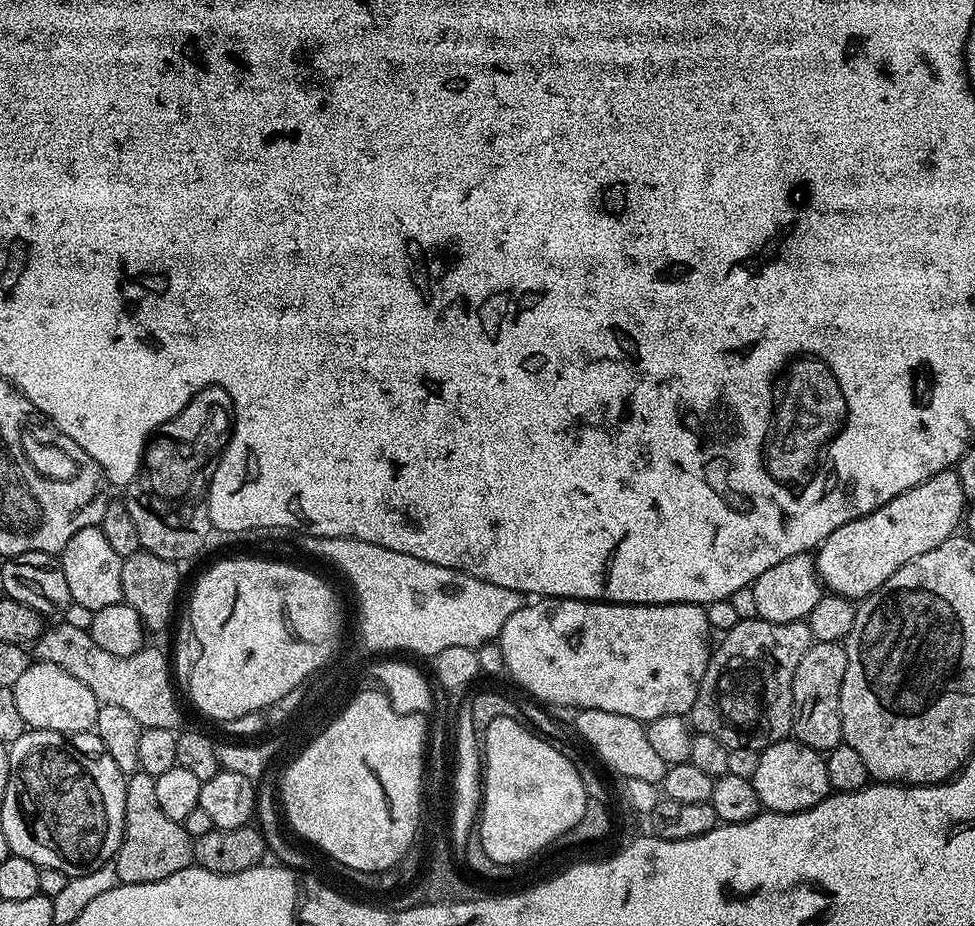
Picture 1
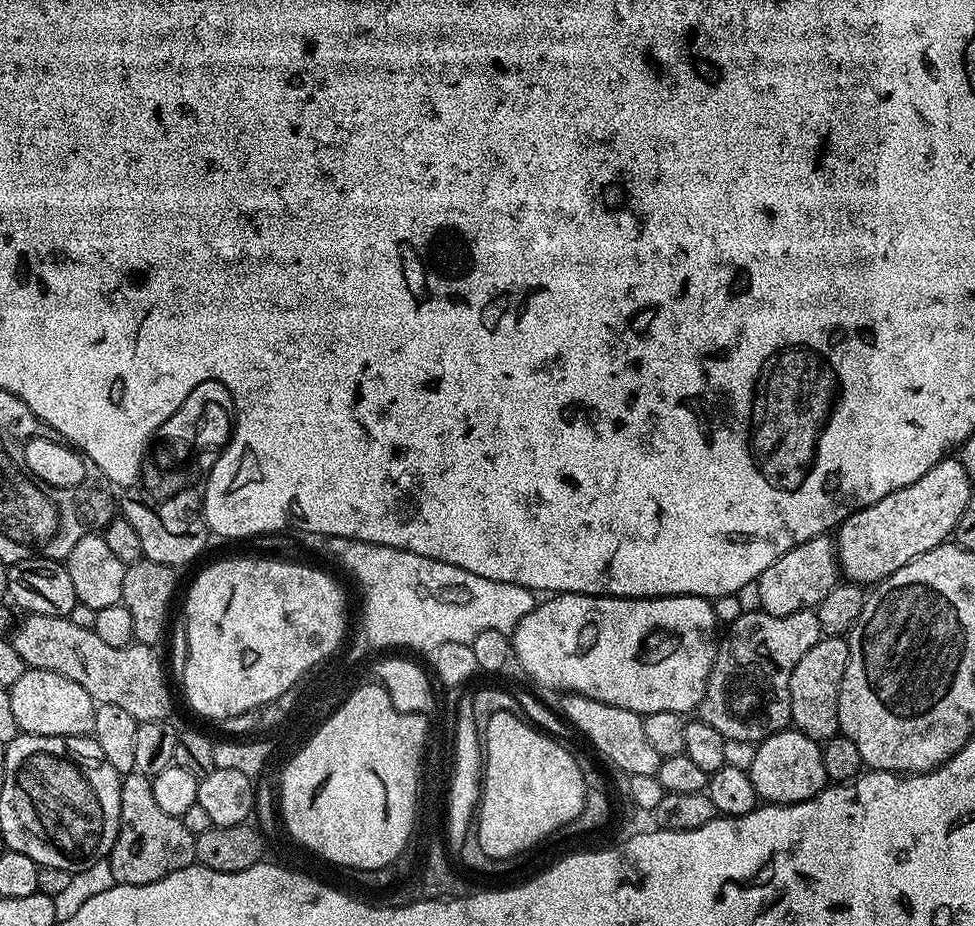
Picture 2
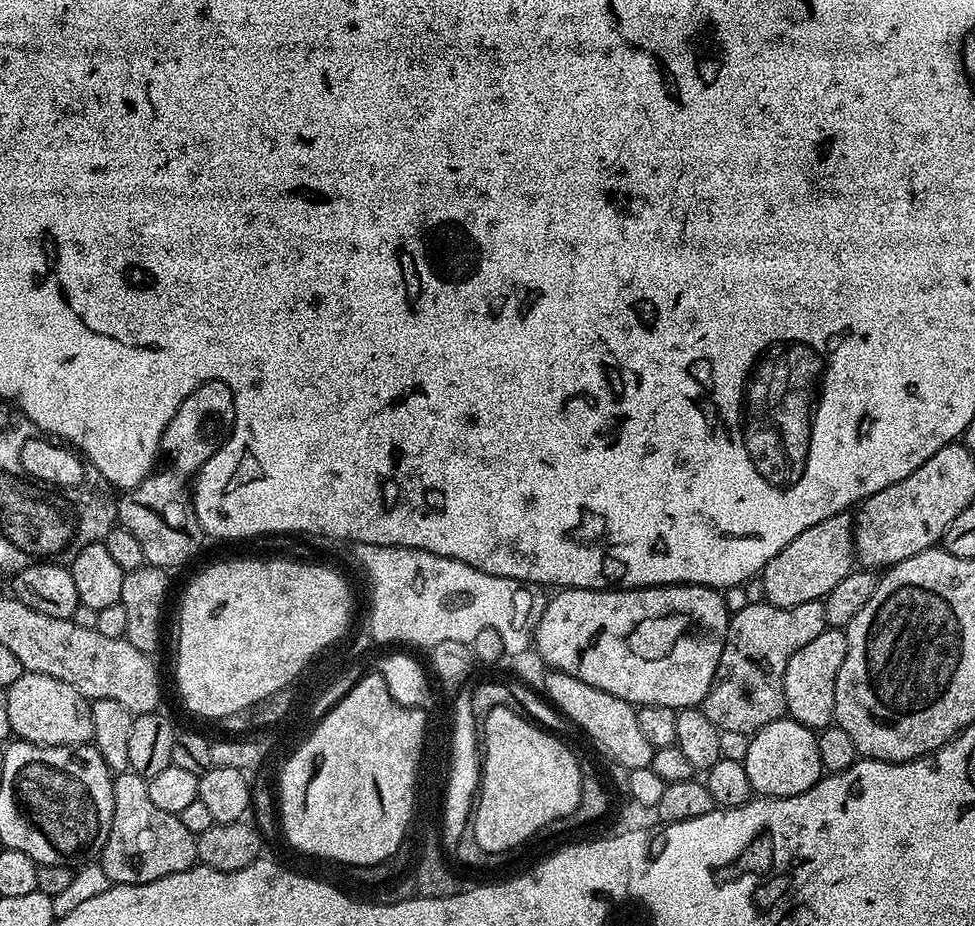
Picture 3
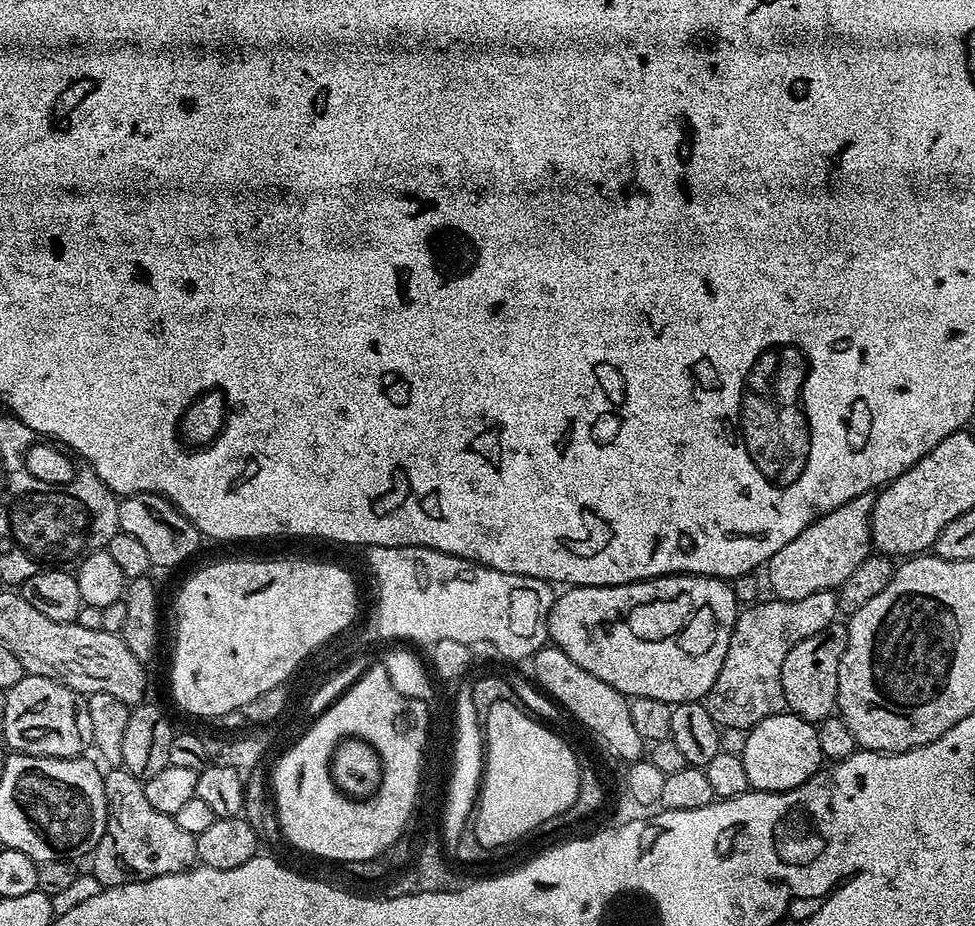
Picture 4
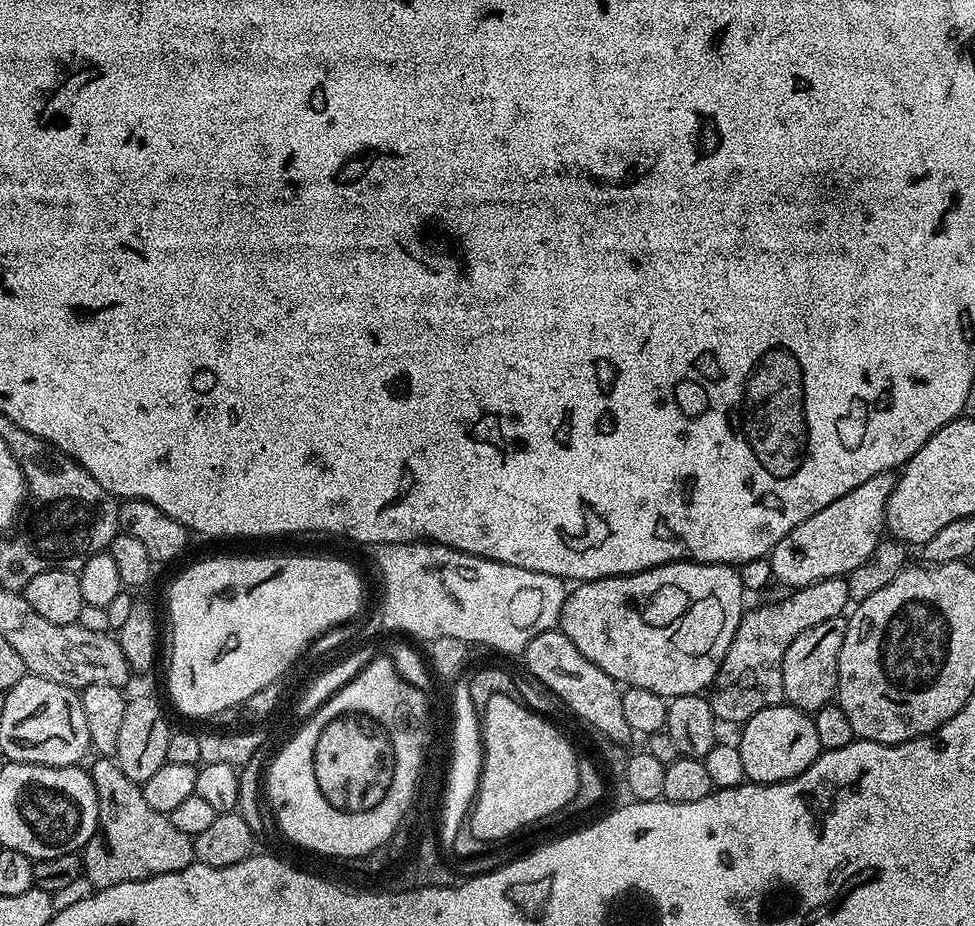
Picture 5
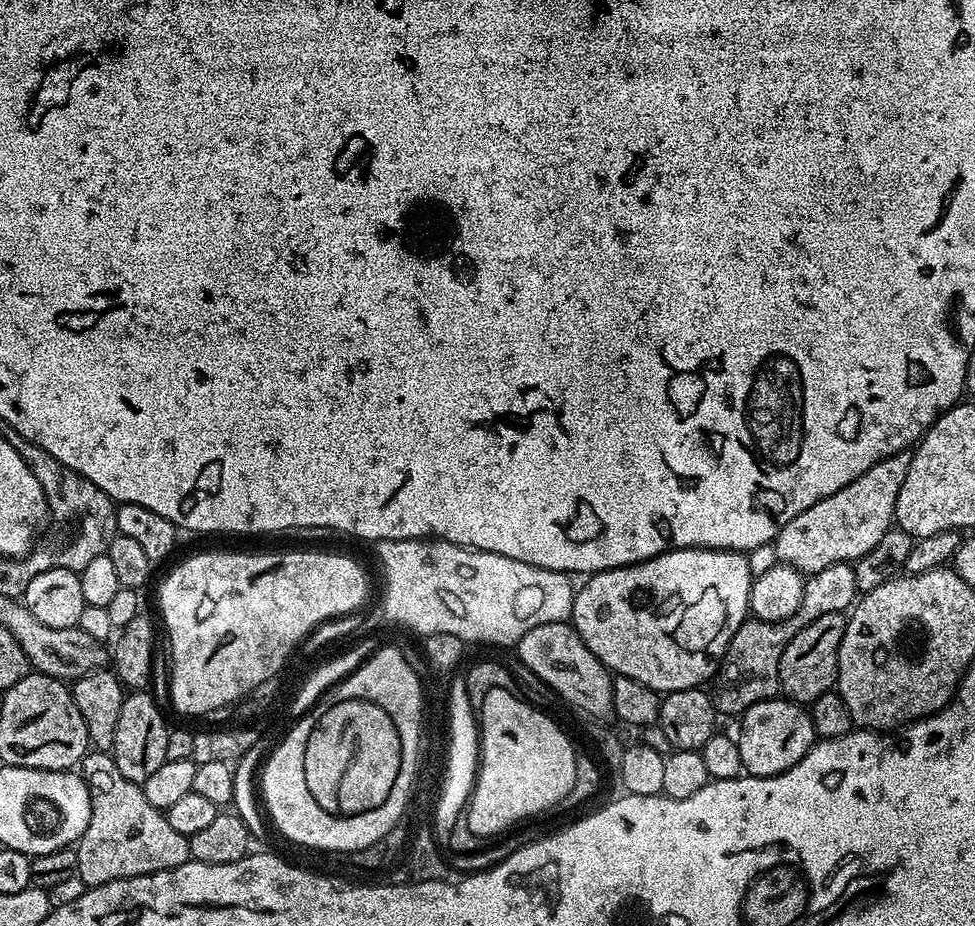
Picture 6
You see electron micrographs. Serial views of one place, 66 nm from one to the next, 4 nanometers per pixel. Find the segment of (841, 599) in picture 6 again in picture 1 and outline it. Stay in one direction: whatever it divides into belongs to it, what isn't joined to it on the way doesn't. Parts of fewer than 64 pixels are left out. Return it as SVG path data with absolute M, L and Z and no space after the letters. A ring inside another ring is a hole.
M742 618L738 622L738 626L734 626L734 630L723 633L720 645L713 647L710 652L710 659L706 670L702 674L702 682L698 686L698 698L694 698L694 706L690 713L690 724L697 733L705 732L714 738L718 738L718 742L725 744L729 750L736 748L749 748L752 754L759 754L768 748L774 742L782 742L789 739L794 732L794 713L792 711L792 683L794 682L794 674L798 670L798 662L802 662L802 654L806 654L806 650L810 650L810 646L814 643L812 639L812 631L807 622L803 620L795 620L794 622L766 622L759 618Z

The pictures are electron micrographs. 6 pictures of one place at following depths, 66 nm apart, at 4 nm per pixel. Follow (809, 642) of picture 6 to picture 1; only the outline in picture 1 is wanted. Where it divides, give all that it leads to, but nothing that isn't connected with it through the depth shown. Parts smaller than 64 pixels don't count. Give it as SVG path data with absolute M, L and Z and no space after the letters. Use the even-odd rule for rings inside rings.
M814 642L802 662L792 683L792 711L794 713L794 736L815 752L827 754L842 743L842 718L840 717L840 687L846 674L848 649L843 643Z

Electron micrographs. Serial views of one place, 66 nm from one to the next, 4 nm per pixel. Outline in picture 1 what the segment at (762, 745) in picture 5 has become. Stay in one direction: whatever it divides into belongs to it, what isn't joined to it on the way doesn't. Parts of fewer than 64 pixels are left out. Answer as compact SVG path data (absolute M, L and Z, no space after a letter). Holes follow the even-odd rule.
M789 738L782 742L774 742L763 752L755 757L756 765L750 771L750 779L754 790L758 790L758 798L761 805L770 812L801 812L818 806L833 791L830 786L830 778L826 774L826 759L821 753L815 752L810 746L806 746L795 738Z

